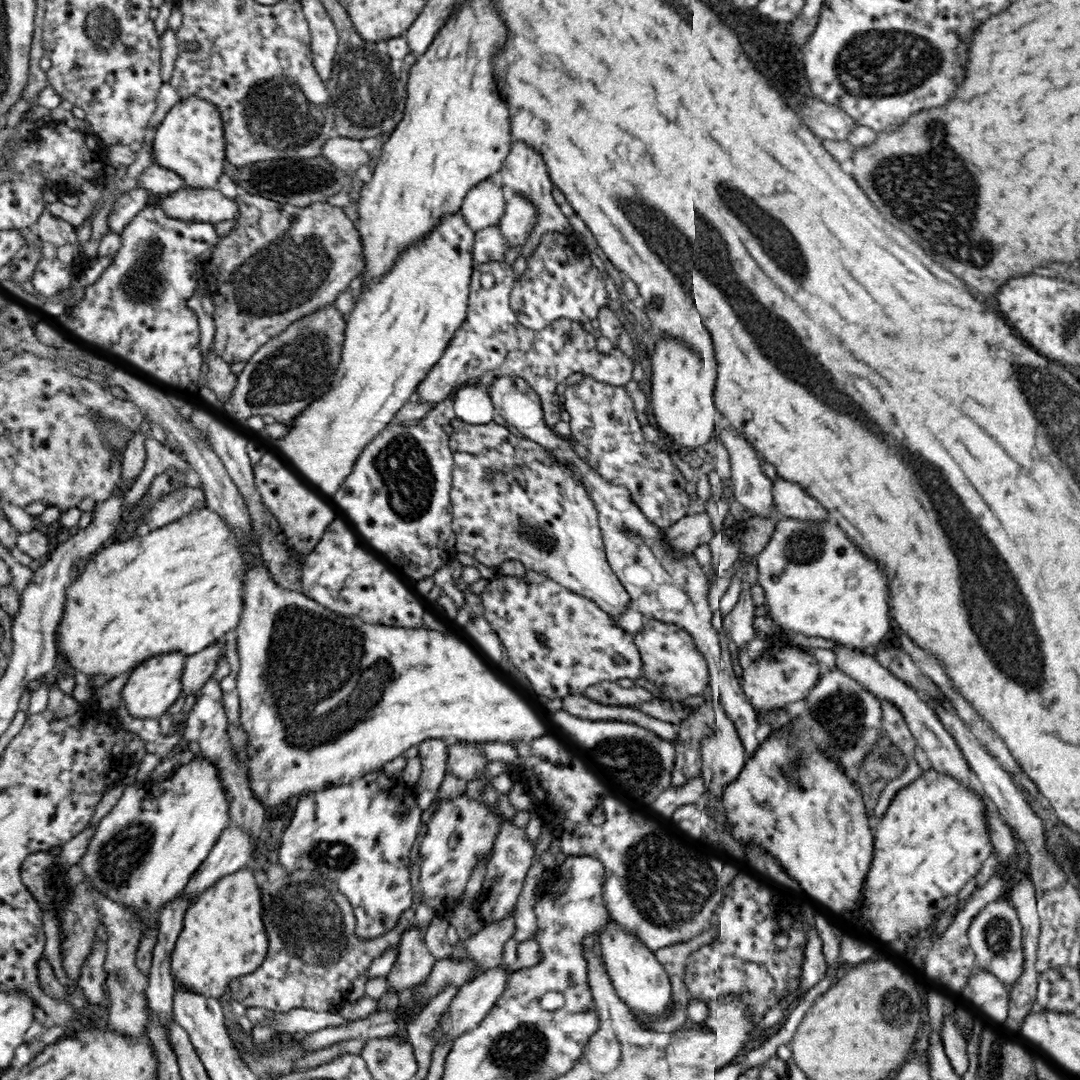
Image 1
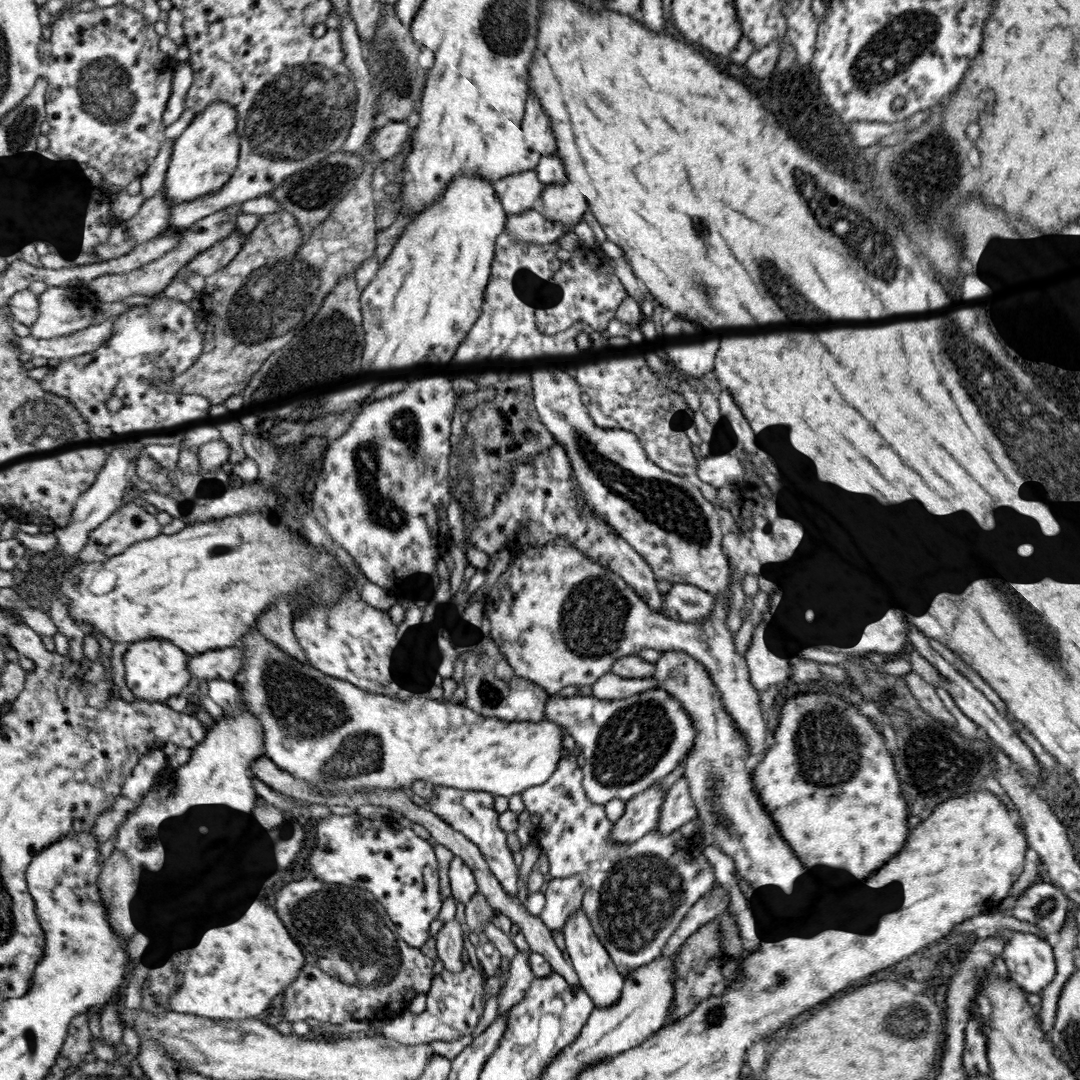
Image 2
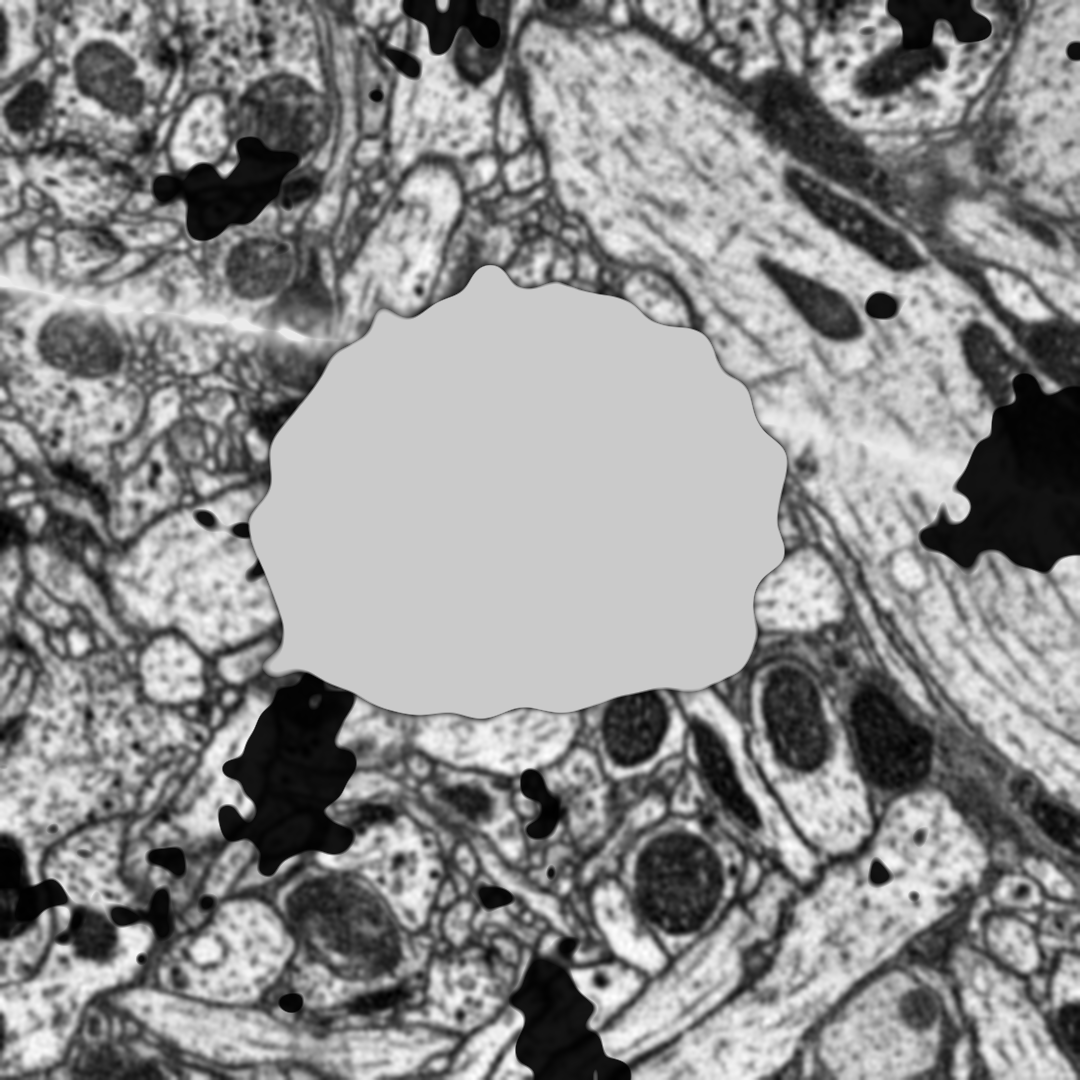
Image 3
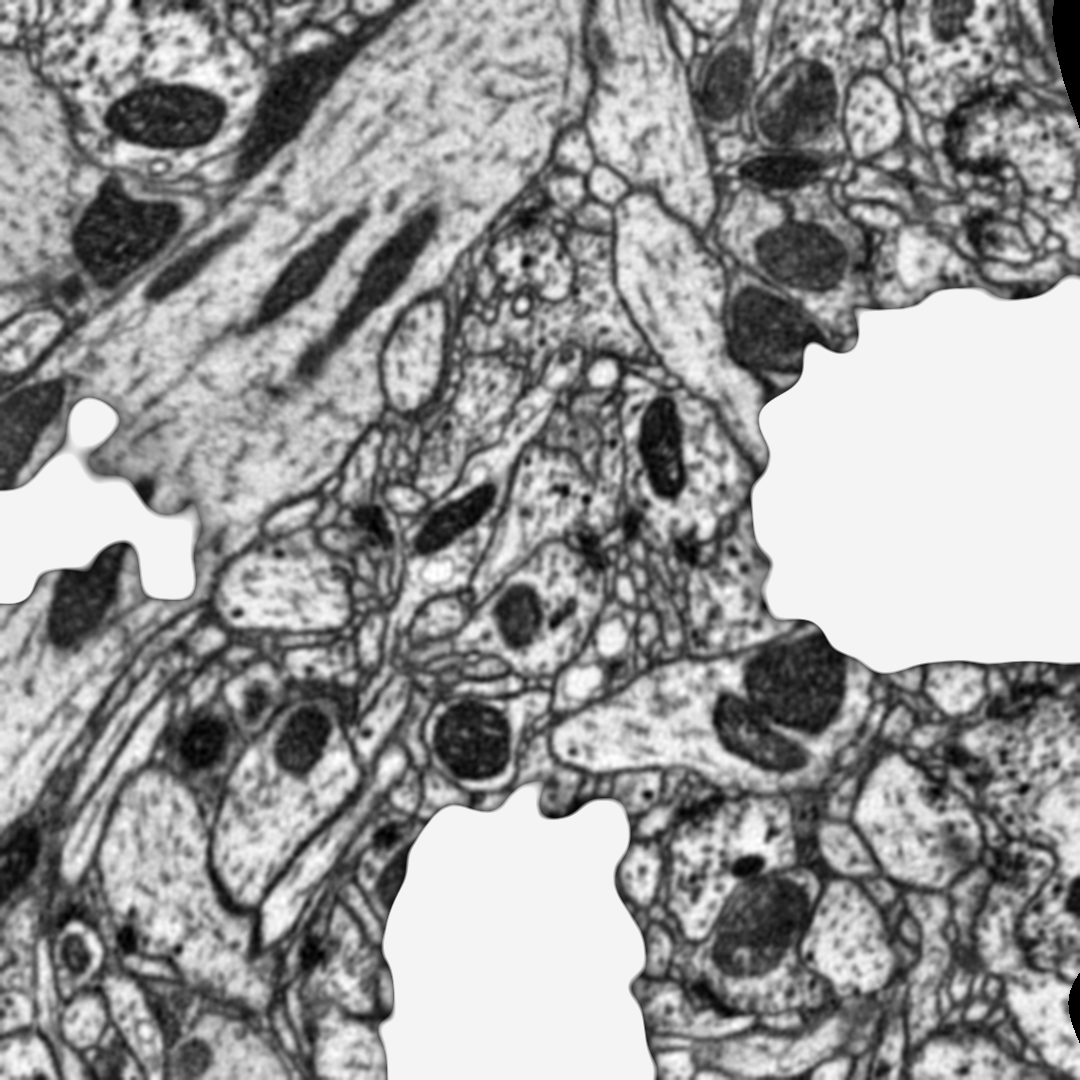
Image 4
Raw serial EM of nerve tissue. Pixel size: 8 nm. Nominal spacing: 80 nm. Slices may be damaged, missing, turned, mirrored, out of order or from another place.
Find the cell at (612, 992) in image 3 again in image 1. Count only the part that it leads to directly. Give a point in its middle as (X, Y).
(517, 1051)

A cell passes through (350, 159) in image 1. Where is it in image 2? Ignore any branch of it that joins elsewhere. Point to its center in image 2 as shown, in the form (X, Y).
(389, 140)

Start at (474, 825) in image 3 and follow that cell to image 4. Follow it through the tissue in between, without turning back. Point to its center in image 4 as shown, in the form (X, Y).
(633, 794)

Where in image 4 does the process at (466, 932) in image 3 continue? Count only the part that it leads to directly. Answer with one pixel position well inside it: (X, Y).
(656, 961)

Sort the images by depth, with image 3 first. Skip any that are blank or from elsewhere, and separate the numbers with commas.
3, 2, 4, 1

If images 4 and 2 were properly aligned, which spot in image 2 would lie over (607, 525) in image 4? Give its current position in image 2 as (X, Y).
(475, 550)

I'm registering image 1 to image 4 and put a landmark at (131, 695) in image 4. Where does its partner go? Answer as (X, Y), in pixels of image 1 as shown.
(959, 723)

